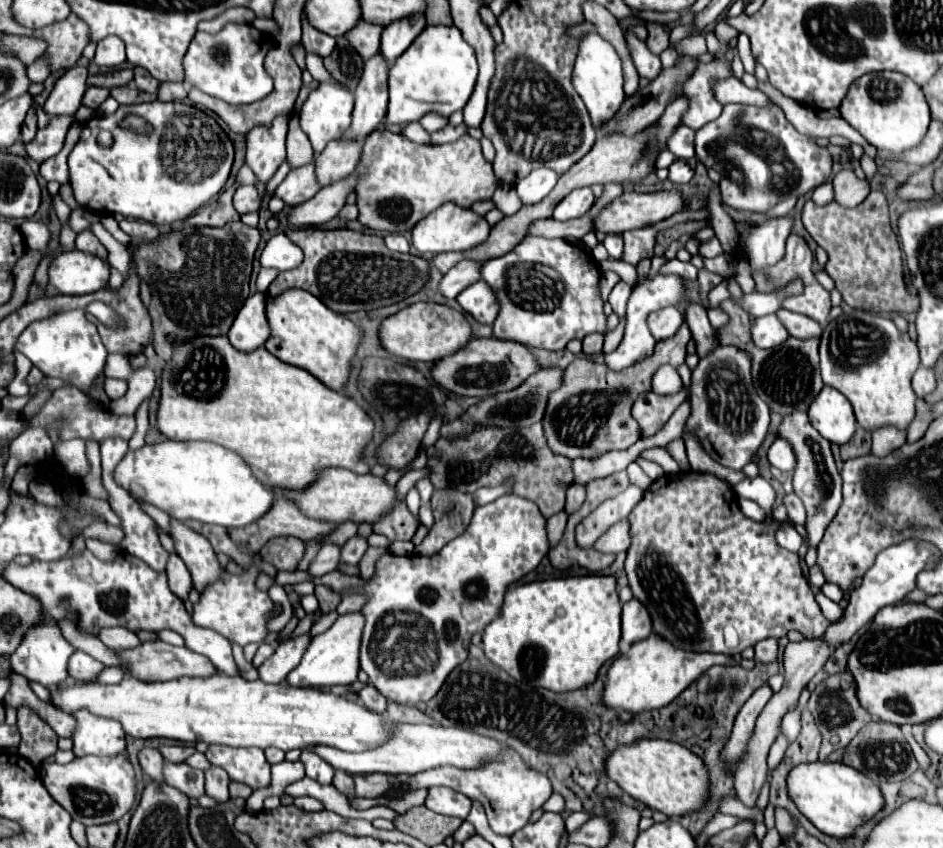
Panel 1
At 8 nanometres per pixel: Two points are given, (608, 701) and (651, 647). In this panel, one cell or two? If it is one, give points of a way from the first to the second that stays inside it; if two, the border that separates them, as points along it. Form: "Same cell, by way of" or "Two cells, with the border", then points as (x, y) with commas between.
Same cell, by way of (631, 678)

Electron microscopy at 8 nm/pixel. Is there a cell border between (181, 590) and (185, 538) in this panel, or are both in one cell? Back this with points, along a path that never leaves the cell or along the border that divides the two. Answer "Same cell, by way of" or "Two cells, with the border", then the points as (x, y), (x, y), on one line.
Two cells, with the border (175, 553), (178, 554), (178, 556), (180, 556), (180, 558), (184, 561), (186, 568), (188, 568), (188, 570), (190, 571), (193, 580), (193, 586)

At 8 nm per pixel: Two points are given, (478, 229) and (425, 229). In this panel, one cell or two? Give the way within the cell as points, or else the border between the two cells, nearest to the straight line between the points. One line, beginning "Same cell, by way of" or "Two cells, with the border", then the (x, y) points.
Same cell, by way of (473, 234)

